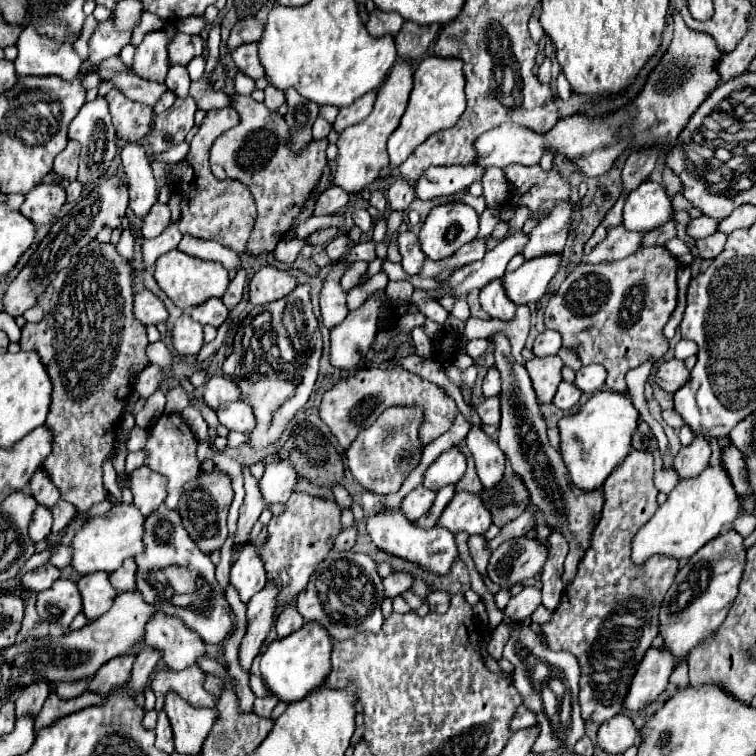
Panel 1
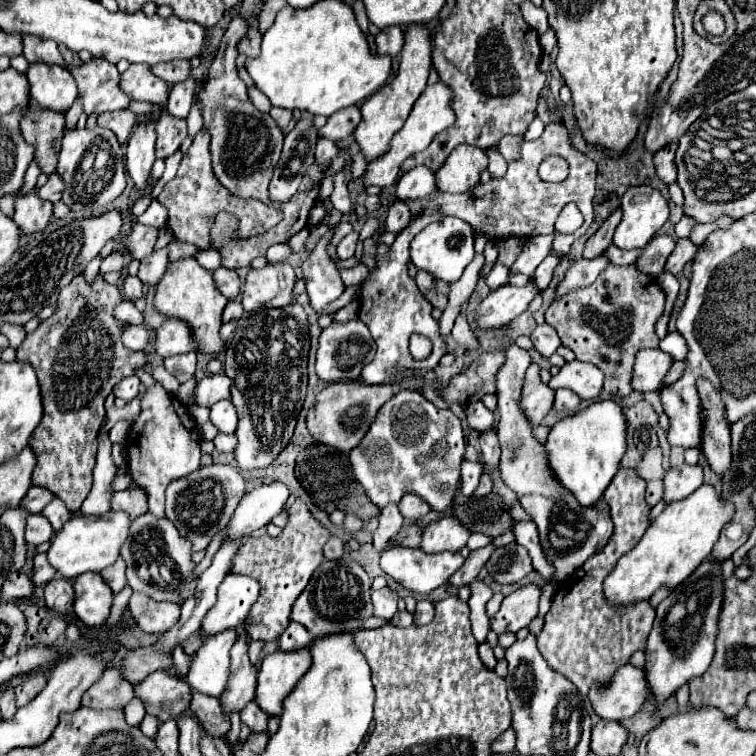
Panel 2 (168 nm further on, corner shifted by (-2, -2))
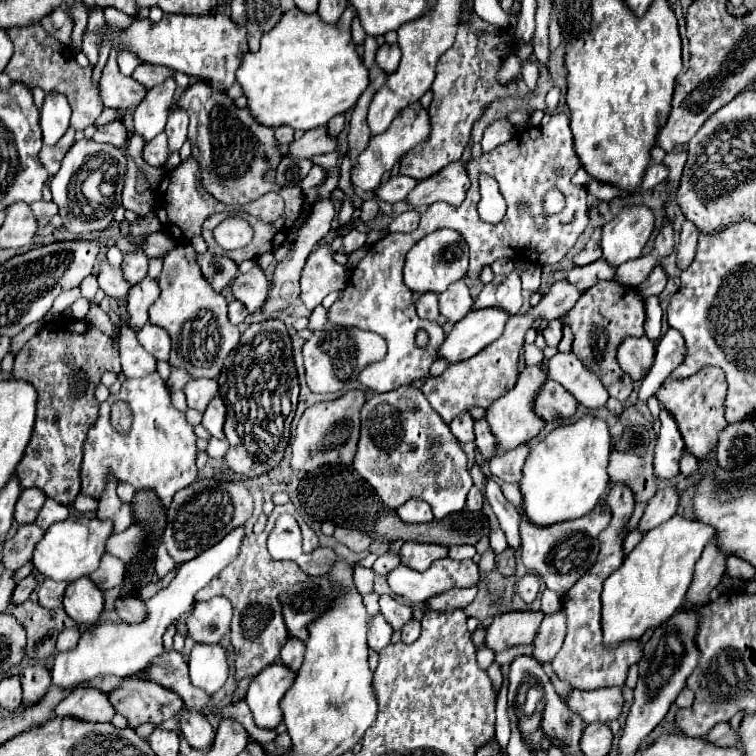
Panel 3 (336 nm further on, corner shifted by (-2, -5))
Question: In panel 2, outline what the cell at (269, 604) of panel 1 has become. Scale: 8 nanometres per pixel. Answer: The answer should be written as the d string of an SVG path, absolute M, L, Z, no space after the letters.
M244 634L236 640L232 648L232 666L226 690L222 692L222 710L226 716L232 712L240 712L250 700L254 700L256 692L256 668L248 660L248 644L250 638Z

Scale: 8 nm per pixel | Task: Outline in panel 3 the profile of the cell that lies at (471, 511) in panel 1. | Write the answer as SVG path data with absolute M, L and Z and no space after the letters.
M406 541L400 549L402 563L416 569L424 571L430 567L432 561L442 559L448 555L448 549L444 545L434 545L434 543L418 543L418 541Z

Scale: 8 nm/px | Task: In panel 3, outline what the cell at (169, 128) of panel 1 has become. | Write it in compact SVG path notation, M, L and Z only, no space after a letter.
M158 133L152 141L148 141L144 145L144 151L142 151L146 163L148 165L156 165L156 167L164 165L164 161L168 159L168 153L170 153L170 149L168 149L166 133Z

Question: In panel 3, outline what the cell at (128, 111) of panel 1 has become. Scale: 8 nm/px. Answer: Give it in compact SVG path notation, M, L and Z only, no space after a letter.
M112 121L112 123L98 127L92 139L98 141L98 143L110 143L114 147L124 147L128 133L126 133L126 127L124 127L122 121Z

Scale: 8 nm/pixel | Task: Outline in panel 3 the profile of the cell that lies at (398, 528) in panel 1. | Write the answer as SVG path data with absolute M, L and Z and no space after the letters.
M444 557L444 559L438 559L434 561L426 571L414 571L410 569L408 565L398 565L396 569L392 569L388 573L388 585L390 589L412 601L412 603L420 603L420 601L428 601L430 597L442 593L442 591L448 591L448 589L454 589L454 587L470 587L470 585L476 585L480 579L480 573L478 573L478 565L472 561L472 559L464 559L464 561L456 561L456 559L450 559L450 557Z

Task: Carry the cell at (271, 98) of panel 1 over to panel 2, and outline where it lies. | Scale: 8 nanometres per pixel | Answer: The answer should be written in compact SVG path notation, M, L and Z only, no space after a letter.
M272 108L270 110L270 116L276 120L276 124L284 130L288 124L290 124L290 120L292 120L292 112L288 112L288 110L282 110L282 108Z

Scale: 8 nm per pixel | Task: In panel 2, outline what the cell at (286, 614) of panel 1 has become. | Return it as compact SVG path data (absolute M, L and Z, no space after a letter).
M290 622L290 626L286 628L286 632L280 636L278 646L282 652L294 652L294 650L302 650L312 642L308 630L304 626L298 626L298 622Z

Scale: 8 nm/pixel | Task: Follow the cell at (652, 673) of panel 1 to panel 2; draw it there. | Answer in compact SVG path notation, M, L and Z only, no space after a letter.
M632 664L620 666L606 686L590 688L590 702L600 718L622 720L634 716L648 698L646 676Z

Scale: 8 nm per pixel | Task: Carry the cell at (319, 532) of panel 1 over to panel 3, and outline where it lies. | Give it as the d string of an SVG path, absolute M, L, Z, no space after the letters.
M292 503L286 505L276 505L274 511L268 515L268 525L264 529L262 535L250 533L244 537L242 541L242 549L236 557L236 561L232 561L226 569L222 569L220 575L214 577L214 581L210 581L210 585L206 585L204 589L200 589L196 593L196 601L204 601L216 595L224 595L232 601L234 605L234 617L232 617L232 631L230 631L230 641L232 647L236 651L236 675L248 677L248 675L256 675L258 671L262 671L262 667L268 667L270 663L274 663L280 655L282 645L288 639L288 629L282 617L282 605L280 605L280 593L288 591L290 587L294 587L296 583L302 583L308 579L308 575L300 569L300 565L296 561L274 561L268 555L266 549L266 539L272 533L276 519L284 513L290 513L296 517L300 529L302 529L302 549L304 553L312 553L316 547L320 547L316 533L302 521L302 517L298 515L298 511L294 509Z

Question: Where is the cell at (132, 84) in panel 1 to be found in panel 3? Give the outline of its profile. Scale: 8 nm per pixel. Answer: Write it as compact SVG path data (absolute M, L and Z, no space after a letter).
M32 25L32 29L8 29L8 37L14 43L14 55L6 67L6 73L12 81L22 81L26 87L42 87L46 93L60 91L68 97L72 107L72 121L70 125L76 131L84 131L104 111L104 103L100 97L100 85L92 81L94 67L80 67L70 51L54 41L42 25Z

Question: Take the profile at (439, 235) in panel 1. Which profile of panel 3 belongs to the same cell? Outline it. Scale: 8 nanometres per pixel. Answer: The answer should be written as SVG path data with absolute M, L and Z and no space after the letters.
M436 229L434 233L428 233L422 237L406 255L406 265L404 265L404 283L408 289L426 293L442 293L446 291L452 283L460 281L466 277L468 271L468 245L458 235L454 229Z

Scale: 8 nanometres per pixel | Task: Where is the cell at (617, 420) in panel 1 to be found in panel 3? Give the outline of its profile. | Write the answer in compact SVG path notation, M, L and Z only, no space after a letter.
M584 415L576 423L560 425L554 431L550 431L546 439L542 439L538 445L532 447L524 463L524 477L520 481L520 491L522 491L522 507L524 513L530 517L530 521L536 525L552 525L568 519L578 519L590 513L604 497L604 491L610 485L610 477L606 471L610 451L612 451L612 437L608 431L608 423L600 417Z

